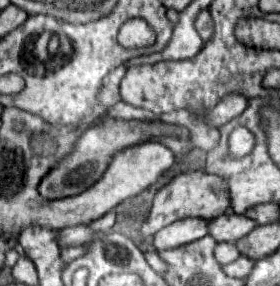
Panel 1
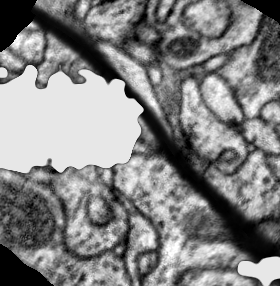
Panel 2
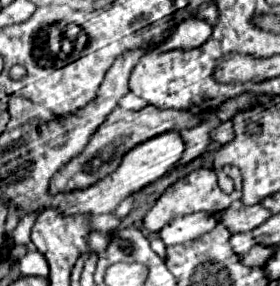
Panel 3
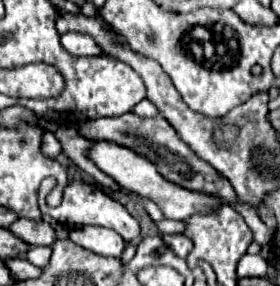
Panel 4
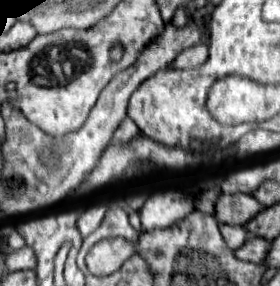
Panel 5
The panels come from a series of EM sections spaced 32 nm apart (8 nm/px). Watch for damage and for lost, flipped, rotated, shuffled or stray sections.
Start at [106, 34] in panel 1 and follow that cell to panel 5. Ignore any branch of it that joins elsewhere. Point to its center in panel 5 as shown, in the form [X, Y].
[58, 73]

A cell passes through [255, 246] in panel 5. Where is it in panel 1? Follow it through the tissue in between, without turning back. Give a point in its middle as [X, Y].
[240, 269]

